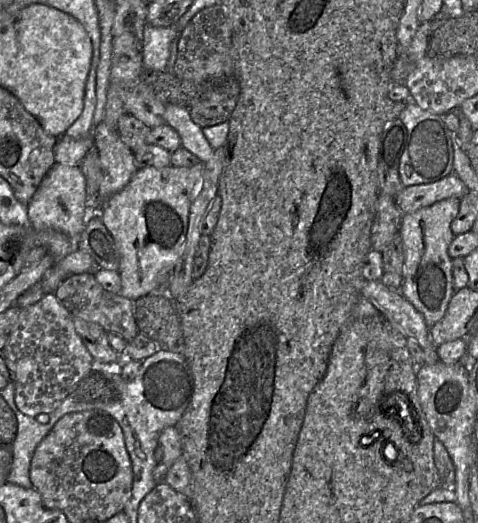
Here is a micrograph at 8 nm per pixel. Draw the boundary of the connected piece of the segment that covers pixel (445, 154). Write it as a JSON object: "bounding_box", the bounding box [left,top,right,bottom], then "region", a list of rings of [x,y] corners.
{"bounding_box":[399,102,454,187],"region":[[[410,102],[400,113],[407,130],[407,145],[399,163],[400,180],[404,187],[433,183],[454,174],[454,149],[451,131],[441,115],[422,109]]]}

